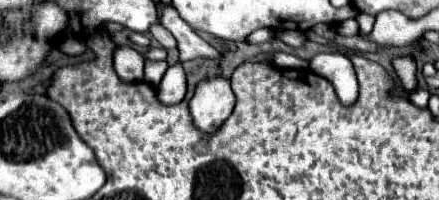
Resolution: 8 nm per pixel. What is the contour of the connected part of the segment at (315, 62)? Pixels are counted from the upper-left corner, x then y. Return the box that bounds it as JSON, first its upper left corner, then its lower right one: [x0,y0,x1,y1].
[309,53,359,105]

